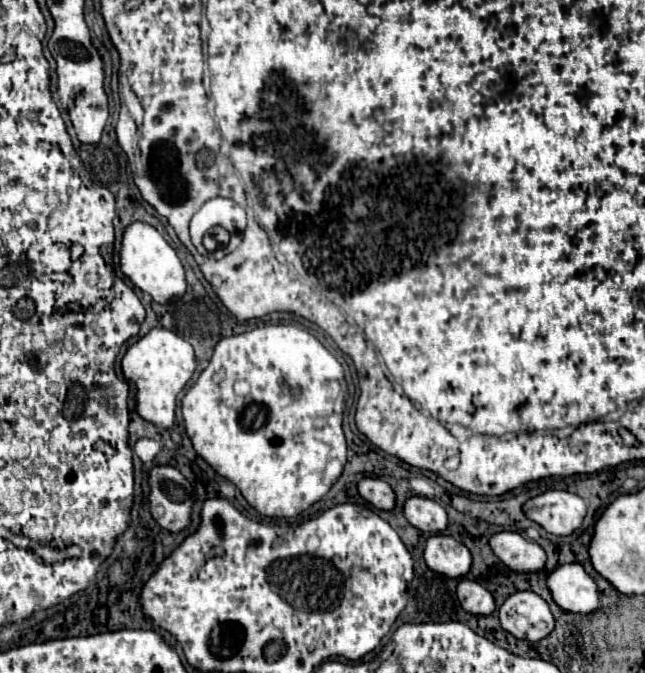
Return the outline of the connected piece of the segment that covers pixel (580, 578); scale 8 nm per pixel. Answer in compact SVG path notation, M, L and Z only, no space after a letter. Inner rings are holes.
M580 563L556 567L546 585L556 605L570 613L592 613L598 609L598 587Z

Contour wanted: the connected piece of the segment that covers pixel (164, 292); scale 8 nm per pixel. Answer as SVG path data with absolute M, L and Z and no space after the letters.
M136 221L124 229L122 247L120 247L120 269L140 291L148 293L156 303L166 303L174 297L182 297L186 291L184 267L178 259L176 251L148 223Z

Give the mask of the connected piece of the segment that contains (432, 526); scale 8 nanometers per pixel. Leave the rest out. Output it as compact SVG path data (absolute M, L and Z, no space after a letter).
M416 495L406 499L404 517L412 527L416 527L424 533L432 533L432 535L444 531L446 523L448 523L446 511L440 503L426 499L426 497L416 497Z

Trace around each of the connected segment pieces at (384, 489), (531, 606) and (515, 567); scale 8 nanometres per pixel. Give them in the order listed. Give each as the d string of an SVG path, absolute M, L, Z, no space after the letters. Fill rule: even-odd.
M364 477L358 483L358 493L364 497L370 505L382 511L390 511L394 507L394 491L392 487L376 477Z
M534 591L510 595L498 609L498 619L504 631L530 643L544 639L554 629L554 617L548 603Z
M500 531L490 537L490 547L494 555L512 571L538 571L544 567L546 553L534 541L524 539L516 531Z

